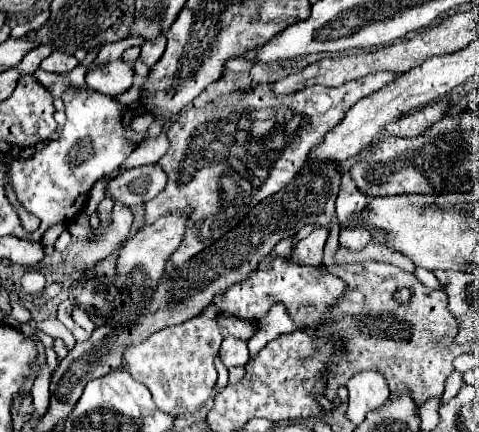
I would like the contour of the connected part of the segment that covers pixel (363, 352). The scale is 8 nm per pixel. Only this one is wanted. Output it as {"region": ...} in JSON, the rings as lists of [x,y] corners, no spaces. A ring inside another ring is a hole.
{"region":[[[365,261],[341,267],[325,265],[325,269],[347,285],[347,291],[325,315],[325,323],[313,329],[319,339],[333,339],[341,347],[329,357],[327,377],[323,377],[327,379],[327,399],[335,399],[337,387],[363,369],[379,369],[393,393],[407,389],[417,405],[441,395],[447,377],[453,373],[455,351],[439,343],[439,339],[445,335],[455,337],[459,331],[459,323],[447,309],[447,293],[425,287],[415,275],[389,263]],[[405,287],[411,289],[411,301],[399,305],[395,293]]]}

